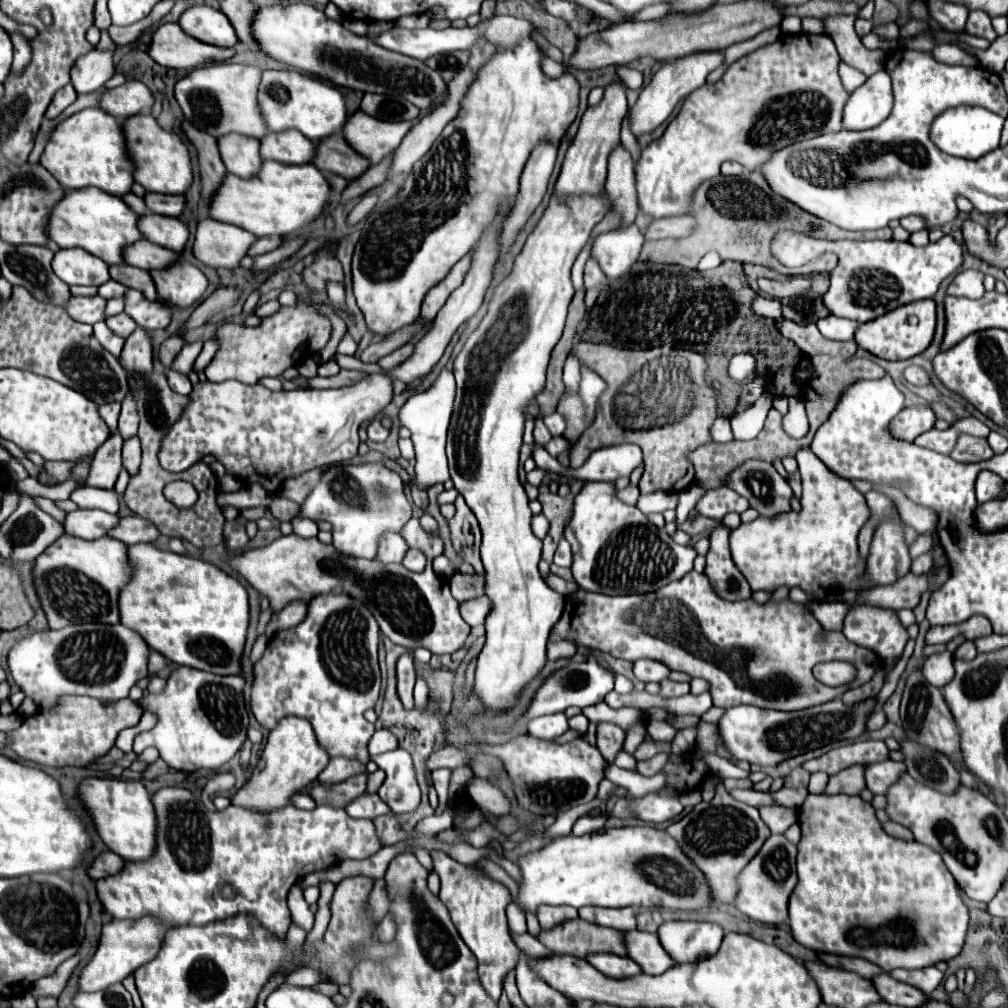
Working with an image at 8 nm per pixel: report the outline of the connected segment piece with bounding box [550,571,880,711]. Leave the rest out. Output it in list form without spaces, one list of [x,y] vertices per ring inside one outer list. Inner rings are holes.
[[[690,571],[682,579],[672,581],[670,585],[646,595],[610,597],[584,589],[568,593],[564,597],[564,613],[550,631],[550,641],[570,641],[576,647],[596,649],[628,661],[636,661],[642,657],[662,661],[674,671],[684,671],[692,677],[706,679],[710,683],[710,695],[714,699],[714,705],[724,709],[734,705],[754,705],[778,711],[808,709],[840,697],[850,687],[860,687],[868,683],[880,665],[880,659],[874,651],[850,643],[838,631],[824,631],[814,615],[804,609],[804,605],[792,603],[790,599],[784,599],[782,603],[768,601],[766,605],[758,605],[752,599],[734,603],[724,601],[712,591],[704,573],[696,571]],[[820,633],[826,633],[826,637],[820,639]],[[822,661],[846,661],[854,665],[856,679],[842,687],[828,687],[816,681],[812,675],[812,667]]]

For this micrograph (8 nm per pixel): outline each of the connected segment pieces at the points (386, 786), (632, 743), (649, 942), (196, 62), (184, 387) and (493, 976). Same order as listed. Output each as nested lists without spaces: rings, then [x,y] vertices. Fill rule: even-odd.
[[[394,749],[390,753],[382,753],[372,757],[372,761],[386,771],[386,781],[382,783],[378,795],[380,799],[394,811],[394,813],[410,813],[420,805],[420,789],[416,783],[414,767],[412,767],[412,757],[404,749]]]
[[[640,721],[636,727],[632,727],[626,735],[626,743],[624,743],[624,749],[628,751],[628,755],[634,755],[634,751],[638,749],[638,745],[644,741],[644,735],[646,735],[646,721]]]
[[[638,929],[628,931],[628,957],[632,957],[648,975],[660,975],[674,965],[670,955],[662,949],[658,937]]]
[[[178,23],[158,25],[148,55],[164,67],[172,69],[196,69],[206,63],[220,63],[234,55],[234,47],[216,47],[200,43],[198,39],[186,35]]]
[[[166,369],[166,377],[168,377],[168,385],[170,385],[170,389],[174,389],[176,393],[180,393],[180,395],[188,395],[188,393],[192,391],[192,383],[188,381],[188,377],[186,377],[184,373]]]
[[[432,851],[430,855],[432,871],[440,877],[440,901],[448,907],[450,919],[456,925],[460,937],[478,959],[482,987],[494,1001],[498,1001],[502,993],[502,981],[506,973],[516,967],[516,959],[520,955],[518,947],[508,935],[506,923],[506,905],[512,899],[510,891],[502,883],[484,875],[476,865],[462,865],[444,855],[444,851]]]

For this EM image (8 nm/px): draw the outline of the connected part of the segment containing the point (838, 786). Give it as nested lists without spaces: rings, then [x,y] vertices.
[[[866,765],[848,767],[848,769],[832,775],[824,793],[828,793],[828,795],[836,795],[836,793],[860,795],[860,791],[866,789],[866,783],[864,783],[864,767]]]

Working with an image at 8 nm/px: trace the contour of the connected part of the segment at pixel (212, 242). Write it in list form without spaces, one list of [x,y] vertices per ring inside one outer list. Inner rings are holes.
[[[208,217],[198,219],[192,253],[208,267],[236,269],[254,241],[256,237],[252,233]]]

